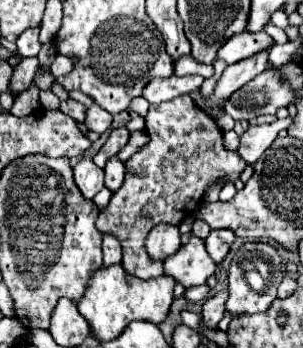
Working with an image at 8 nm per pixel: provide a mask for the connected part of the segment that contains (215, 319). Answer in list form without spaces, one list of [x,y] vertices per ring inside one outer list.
[[[221,290],[221,292],[217,292],[215,296],[211,296],[211,298],[207,298],[207,300],[203,302],[201,316],[203,316],[203,320],[205,320],[207,326],[217,328],[219,320],[221,320],[223,314],[225,314],[225,300],[227,300],[227,294],[229,294],[227,290]]]

